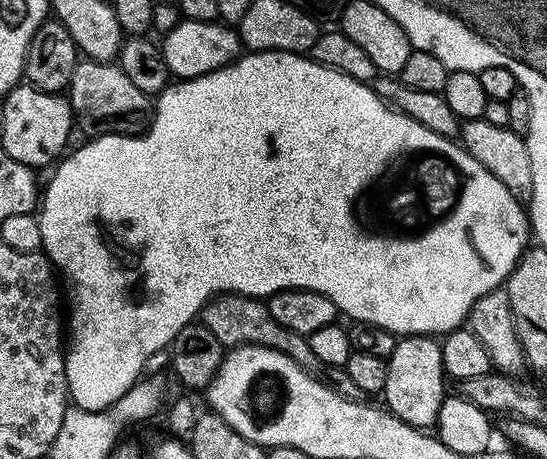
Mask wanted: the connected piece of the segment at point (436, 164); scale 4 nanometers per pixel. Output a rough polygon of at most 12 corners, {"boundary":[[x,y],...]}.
{"boundary":[[292,51],[57,163],[69,398],[226,293],[441,337],[531,243],[452,138]]}

